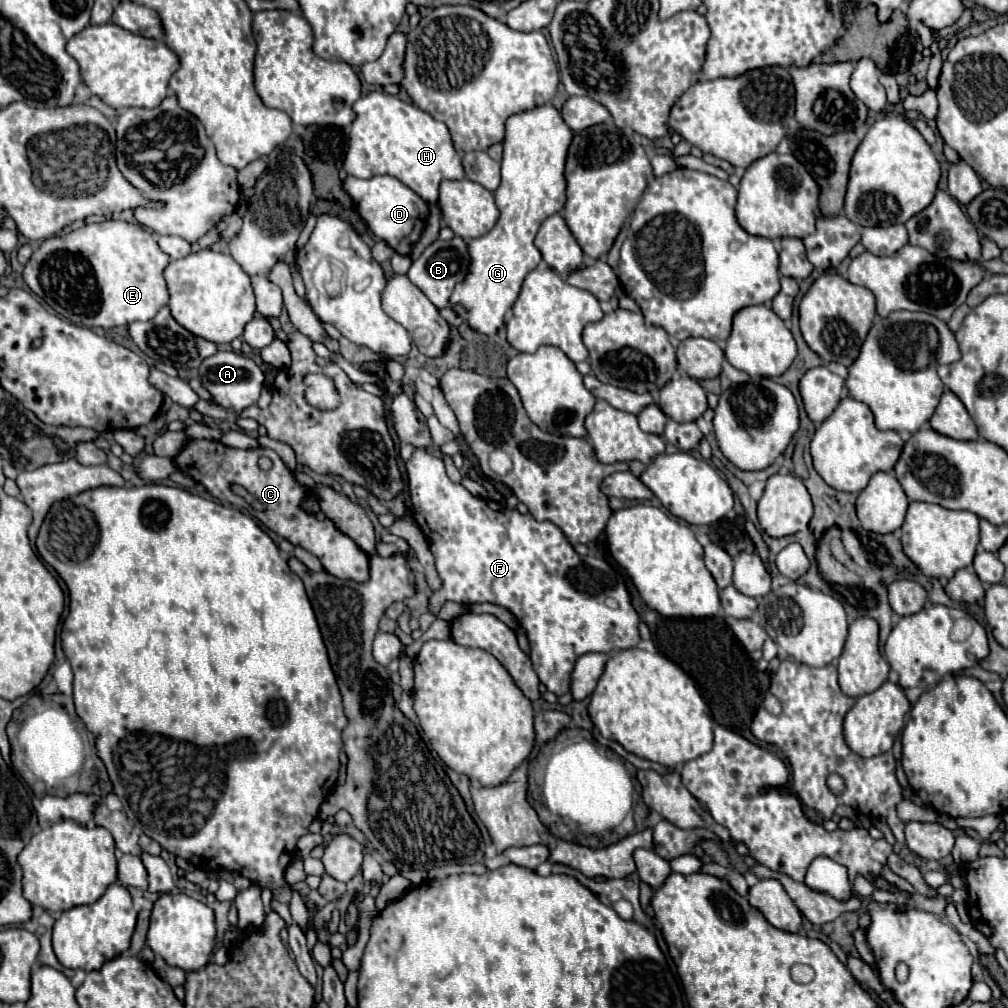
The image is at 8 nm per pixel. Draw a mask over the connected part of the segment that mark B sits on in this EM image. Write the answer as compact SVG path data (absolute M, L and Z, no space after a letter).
M455 236L453 240L435 240L433 244L429 244L425 252L411 264L407 276L437 308L451 308L451 294L455 286L467 278L469 264L469 246L461 236Z

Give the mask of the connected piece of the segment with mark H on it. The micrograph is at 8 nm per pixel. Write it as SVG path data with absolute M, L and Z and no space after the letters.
M369 92L353 104L353 110L357 118L351 128L349 150L343 162L347 174L357 178L379 174L395 176L429 204L439 200L439 184L443 180L465 178L461 154L453 146L449 128L427 112L387 92Z

